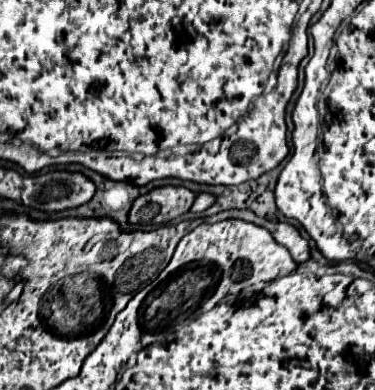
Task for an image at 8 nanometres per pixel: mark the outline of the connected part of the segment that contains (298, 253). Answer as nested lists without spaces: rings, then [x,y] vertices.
[[[251,210],[231,212],[231,216],[239,216],[239,218],[245,218],[247,222],[253,222],[253,224],[257,224],[257,226],[267,228],[267,230],[273,234],[273,238],[275,238],[281,246],[285,246],[285,248],[289,250],[289,254],[291,254],[291,258],[293,258],[295,262],[307,262],[307,260],[311,258],[307,240],[299,234],[299,230],[297,230],[293,224],[289,224],[289,222],[271,222],[271,220],[267,220],[267,218],[259,218],[259,216],[257,216],[255,212],[251,212]]]

